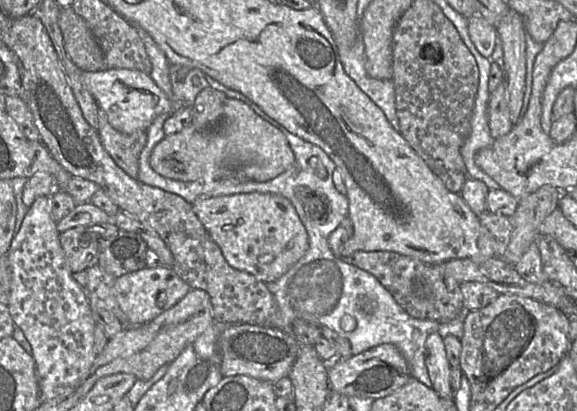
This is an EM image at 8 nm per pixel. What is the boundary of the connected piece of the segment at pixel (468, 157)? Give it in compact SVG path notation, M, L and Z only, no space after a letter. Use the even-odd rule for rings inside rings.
M469 49L474 56L479 69L479 87L475 98L475 106L471 116L471 129L461 148L461 154L467 170L467 178L483 181L488 188L497 187L491 178L475 165L474 156L480 149L493 144L494 138L490 134L487 108L491 93L488 90L490 61L476 49Z

